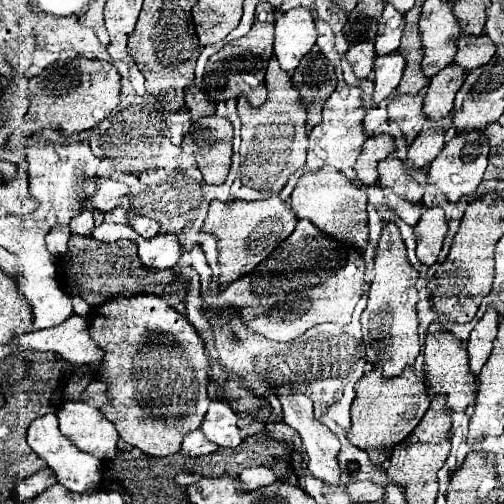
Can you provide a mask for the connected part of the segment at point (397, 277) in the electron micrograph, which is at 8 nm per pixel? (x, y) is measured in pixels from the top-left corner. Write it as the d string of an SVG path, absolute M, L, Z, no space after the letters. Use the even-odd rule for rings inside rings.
M393 221L385 223L377 243L375 277L369 289L369 303L361 315L363 339L367 347L367 359L373 367L381 367L383 375L395 377L403 373L405 365L413 365L421 353L419 345L419 319L417 319L417 289L415 283L419 271L415 271L407 259L407 247L401 231Z

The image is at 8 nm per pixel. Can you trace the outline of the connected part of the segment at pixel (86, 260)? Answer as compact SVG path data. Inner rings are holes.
M71 235L68 241L68 251L59 259L59 285L65 293L77 293L91 307L99 307L99 303L107 303L113 297L133 297L135 293L153 293L167 295L175 301L175 305L185 305L189 279L173 269L167 271L147 271L141 267L137 257L137 243L129 239L121 239L115 243L105 243L93 239L91 235ZM77 251L77 255L73 253Z

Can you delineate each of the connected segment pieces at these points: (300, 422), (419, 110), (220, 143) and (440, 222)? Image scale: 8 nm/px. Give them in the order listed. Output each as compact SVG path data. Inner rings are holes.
M291 393L291 395L279 395L279 401L283 405L283 413L285 413L285 423L289 427L293 427L295 431L299 431L301 435L301 441L303 441L303 447L309 455L309 463L307 463L307 469L309 473L315 477L315 479L321 479L329 485L339 485L339 449L341 449L341 443L339 439L335 437L335 433L331 433L331 429L327 429L327 425L319 423L315 417L313 417L313 401L307 397L307 395L301 395L301 393Z
M425 91L415 93L415 95L411 95L411 93L399 95L399 97L391 99L391 103L387 107L389 119L393 119L401 127L407 143L411 143L425 125L423 97L425 97Z
M209 115L203 125L199 121L199 125L195 127L203 127L199 131L189 131L185 137L183 137L183 151L187 153L193 153L197 157L197 165L205 177L207 183L211 185L221 185L225 179L227 179L227 173L229 173L229 167L231 167L231 143L233 143L233 125L229 119L221 119L219 115Z
M441 207L425 209L419 223L415 225L419 243L417 243L417 257L425 265L435 265L437 257L443 247L443 239L447 235L447 219Z

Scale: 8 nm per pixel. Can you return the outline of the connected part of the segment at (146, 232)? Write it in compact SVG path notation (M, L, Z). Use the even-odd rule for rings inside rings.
M139 213L129 215L129 223L127 225L133 227L143 239L153 239L159 233L159 227L161 227L157 221L153 221L153 219L145 217L145 215L139 215Z

